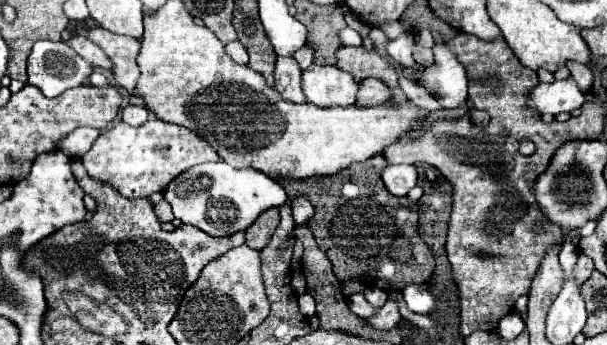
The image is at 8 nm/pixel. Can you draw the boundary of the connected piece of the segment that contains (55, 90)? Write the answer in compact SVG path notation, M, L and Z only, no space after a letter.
M39 41L33 45L31 55L27 59L27 73L29 73L29 81L27 81L29 85L39 87L45 97L57 97L67 89L83 85L89 79L89 75L93 73L93 67L63 41L57 41L57 43L55 41Z

